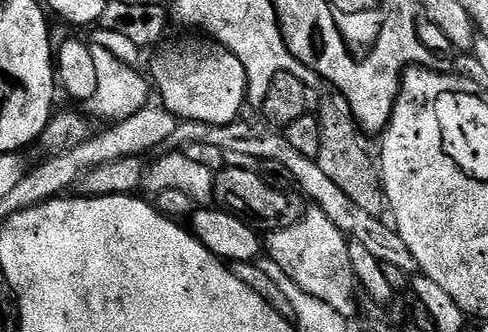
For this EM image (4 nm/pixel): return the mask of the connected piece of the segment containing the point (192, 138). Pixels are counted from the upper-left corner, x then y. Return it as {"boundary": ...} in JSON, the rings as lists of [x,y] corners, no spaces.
{"boundary":[[[179,121],[176,132],[168,136],[165,149],[170,152],[185,151],[186,146],[192,144],[208,144],[211,147],[220,148],[224,155],[244,156],[247,160],[258,158],[259,163],[268,160],[276,160],[279,164],[284,164],[291,171],[296,180],[299,191],[317,208],[320,209],[332,224],[340,228],[342,234],[351,241],[356,241],[365,246],[371,254],[384,265],[392,265],[406,271],[408,275],[415,275],[419,271],[414,254],[408,249],[403,238],[398,234],[395,227],[389,223],[384,224],[382,218],[369,216],[364,208],[359,208],[328,176],[321,171],[318,163],[313,158],[308,158],[297,152],[292,144],[288,143],[285,133],[281,129],[275,128],[265,121],[229,122],[228,124],[200,124],[199,122]]]}

